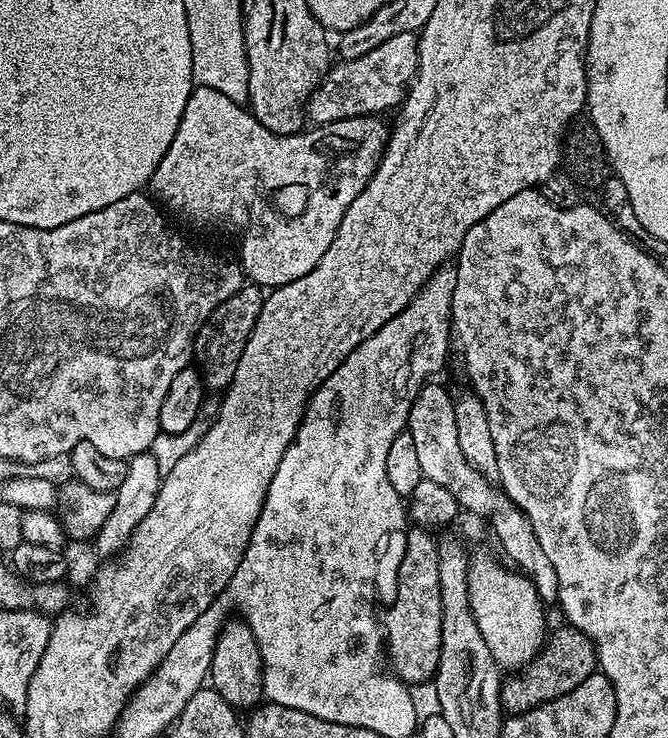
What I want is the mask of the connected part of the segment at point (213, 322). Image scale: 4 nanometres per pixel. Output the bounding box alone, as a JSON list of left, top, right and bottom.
[194,282,265,390]

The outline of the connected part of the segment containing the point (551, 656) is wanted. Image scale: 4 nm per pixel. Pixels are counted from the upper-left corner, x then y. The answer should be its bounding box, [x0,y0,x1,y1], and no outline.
[500,626,597,715]

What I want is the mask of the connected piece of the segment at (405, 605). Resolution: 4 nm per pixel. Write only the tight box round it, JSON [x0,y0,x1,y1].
[382,527,442,684]

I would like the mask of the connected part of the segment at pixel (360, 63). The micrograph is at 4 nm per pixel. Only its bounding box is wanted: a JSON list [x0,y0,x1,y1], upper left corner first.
[307,33,420,126]

